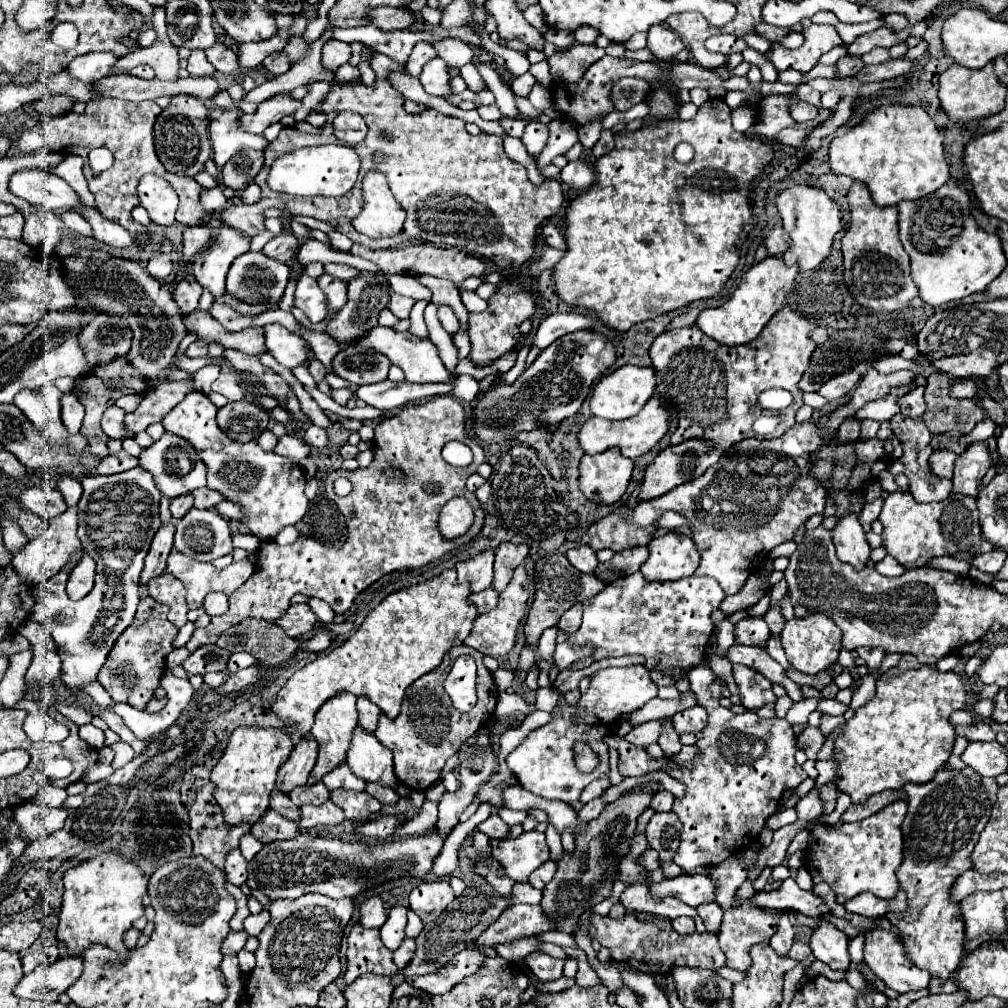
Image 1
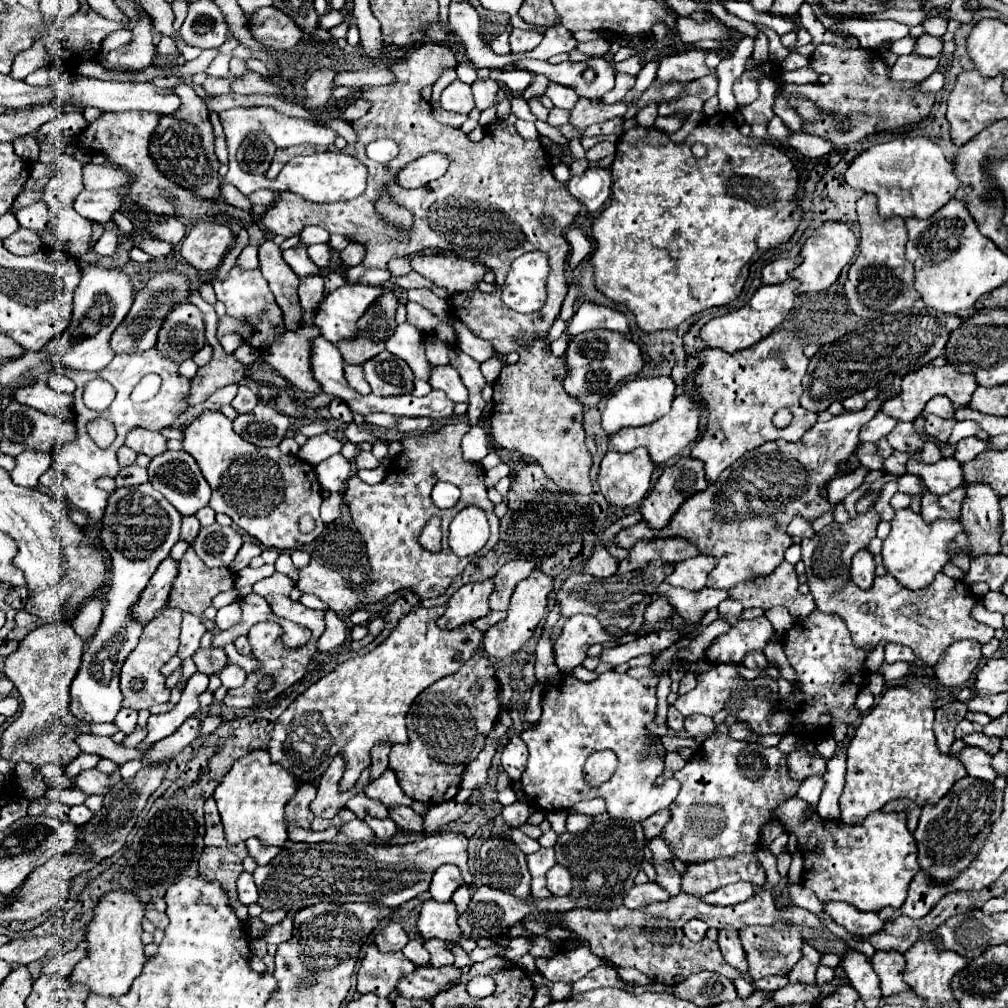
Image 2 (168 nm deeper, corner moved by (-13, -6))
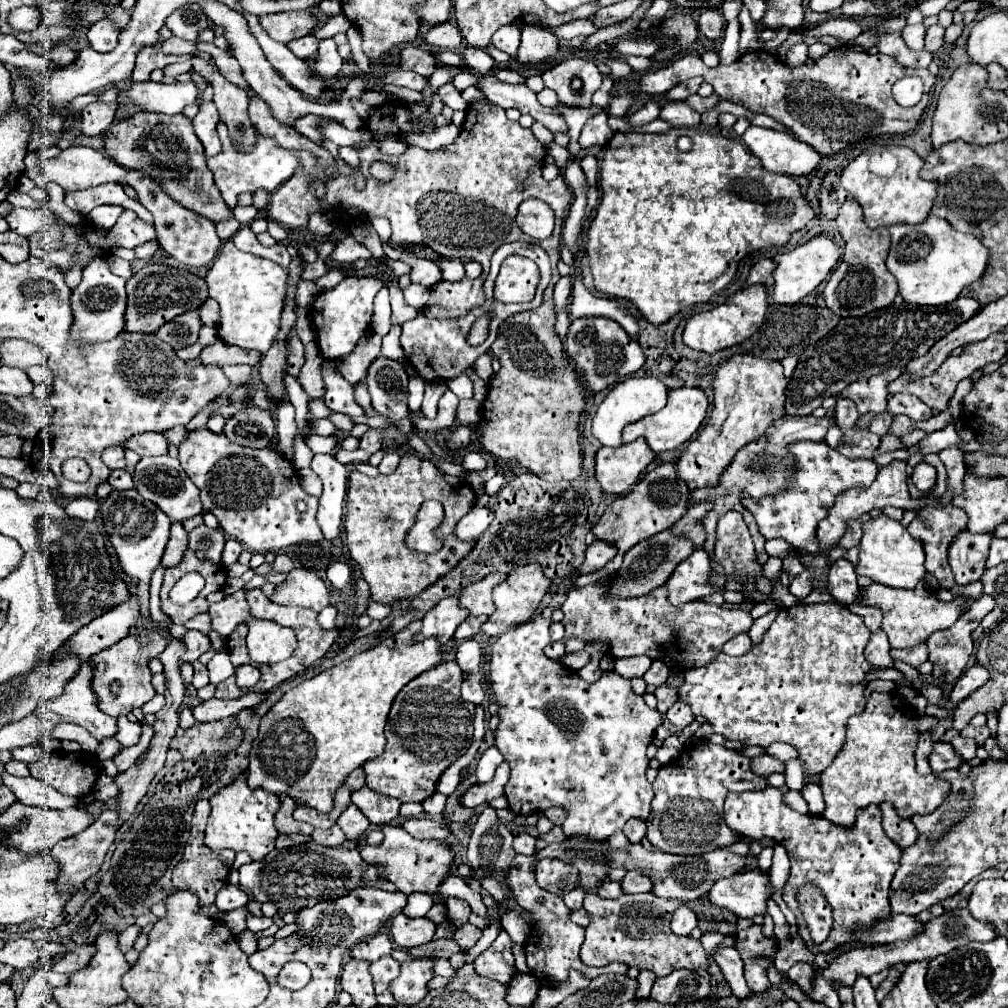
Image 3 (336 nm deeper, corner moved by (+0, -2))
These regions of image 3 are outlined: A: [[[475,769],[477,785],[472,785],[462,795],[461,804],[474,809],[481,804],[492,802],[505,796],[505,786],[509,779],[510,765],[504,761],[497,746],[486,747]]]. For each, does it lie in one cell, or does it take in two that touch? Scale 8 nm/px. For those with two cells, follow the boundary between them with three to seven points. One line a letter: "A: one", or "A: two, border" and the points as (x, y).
A: two, border (504, 761), (495, 770), (493, 777), (489, 781), (477, 785)

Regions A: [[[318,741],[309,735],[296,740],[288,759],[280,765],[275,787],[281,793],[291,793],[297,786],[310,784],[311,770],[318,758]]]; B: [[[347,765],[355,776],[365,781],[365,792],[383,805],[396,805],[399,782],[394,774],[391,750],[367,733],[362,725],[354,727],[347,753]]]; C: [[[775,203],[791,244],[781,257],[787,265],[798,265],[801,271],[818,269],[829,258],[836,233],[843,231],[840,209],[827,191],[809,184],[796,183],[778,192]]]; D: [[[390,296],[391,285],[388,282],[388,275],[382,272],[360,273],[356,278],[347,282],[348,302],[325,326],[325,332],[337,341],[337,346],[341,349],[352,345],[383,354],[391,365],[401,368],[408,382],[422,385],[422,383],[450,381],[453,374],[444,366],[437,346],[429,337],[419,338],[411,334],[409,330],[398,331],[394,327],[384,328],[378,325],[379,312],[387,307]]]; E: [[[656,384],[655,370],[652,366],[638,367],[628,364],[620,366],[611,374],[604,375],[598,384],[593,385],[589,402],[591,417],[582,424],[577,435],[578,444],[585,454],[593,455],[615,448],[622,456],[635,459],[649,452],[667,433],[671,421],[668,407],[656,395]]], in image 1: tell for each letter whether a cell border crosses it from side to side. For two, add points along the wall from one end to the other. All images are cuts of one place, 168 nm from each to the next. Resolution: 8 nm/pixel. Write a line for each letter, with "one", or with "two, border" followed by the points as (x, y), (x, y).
A: one
B: two, border (366, 782), (377, 781), (380, 784), (396, 789)
C: one
D: two, border (377, 325), (370, 327), (356, 339), (337, 343)
E: two, border (655, 394), (632, 417), (613, 420), (591, 415)

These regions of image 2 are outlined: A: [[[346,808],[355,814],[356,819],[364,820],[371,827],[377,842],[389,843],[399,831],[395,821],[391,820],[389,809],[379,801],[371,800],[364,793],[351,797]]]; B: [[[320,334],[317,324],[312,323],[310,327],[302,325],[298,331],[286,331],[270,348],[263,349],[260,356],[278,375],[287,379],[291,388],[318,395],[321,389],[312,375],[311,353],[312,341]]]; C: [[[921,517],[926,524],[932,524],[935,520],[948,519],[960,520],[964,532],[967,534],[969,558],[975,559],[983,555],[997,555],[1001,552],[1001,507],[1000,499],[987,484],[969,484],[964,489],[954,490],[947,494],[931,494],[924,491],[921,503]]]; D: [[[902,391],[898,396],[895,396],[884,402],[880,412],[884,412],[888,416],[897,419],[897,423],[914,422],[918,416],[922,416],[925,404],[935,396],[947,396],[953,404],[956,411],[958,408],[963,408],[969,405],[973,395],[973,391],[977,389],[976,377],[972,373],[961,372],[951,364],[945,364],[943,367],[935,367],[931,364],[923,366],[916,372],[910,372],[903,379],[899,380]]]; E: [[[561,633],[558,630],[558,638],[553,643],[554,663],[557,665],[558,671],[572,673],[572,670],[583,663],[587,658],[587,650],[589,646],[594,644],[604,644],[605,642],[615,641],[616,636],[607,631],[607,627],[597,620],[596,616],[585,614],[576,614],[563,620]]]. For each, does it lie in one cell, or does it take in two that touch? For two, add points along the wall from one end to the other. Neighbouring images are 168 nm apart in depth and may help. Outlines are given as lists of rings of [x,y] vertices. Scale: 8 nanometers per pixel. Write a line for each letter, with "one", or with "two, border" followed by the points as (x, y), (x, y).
A: two, border (390, 817), (365, 816), (362, 819)
B: one
C: two, border (964, 488), (966, 495), (961, 505), (959, 518)
D: one
E: one

